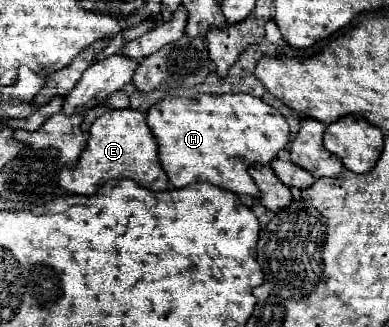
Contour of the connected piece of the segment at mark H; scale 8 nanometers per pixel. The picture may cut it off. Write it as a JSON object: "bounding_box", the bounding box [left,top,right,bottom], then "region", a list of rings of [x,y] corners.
{"bounding_box":[146,94,290,198],"region":[[[198,94],[194,98],[166,96],[148,108],[146,122],[158,140],[160,164],[176,188],[184,188],[192,182],[208,182],[222,190],[230,190],[234,194],[250,194],[254,198],[258,198],[260,192],[250,178],[248,168],[254,164],[270,164],[276,158],[278,150],[286,148],[290,138],[286,118],[276,108],[248,94]]]}

